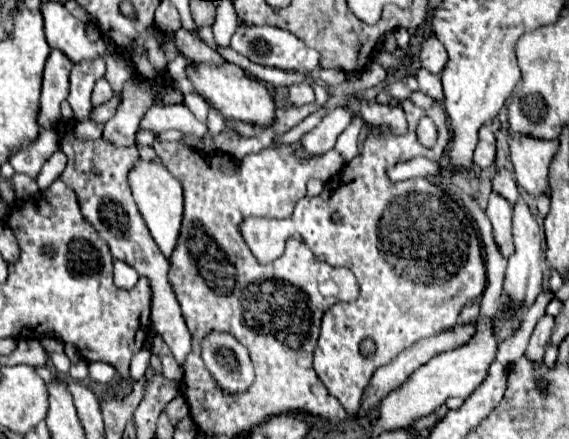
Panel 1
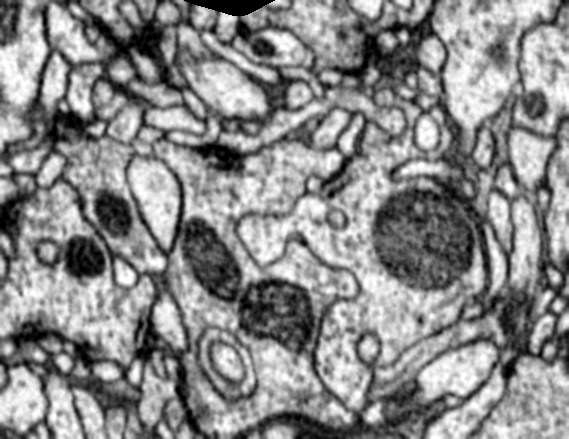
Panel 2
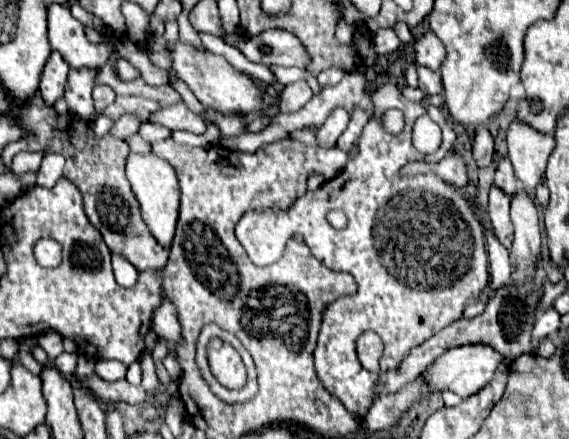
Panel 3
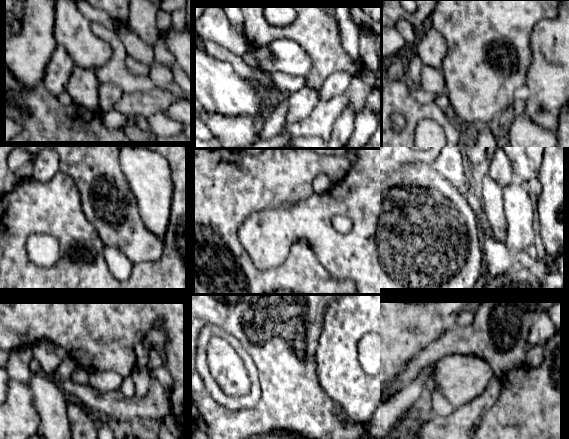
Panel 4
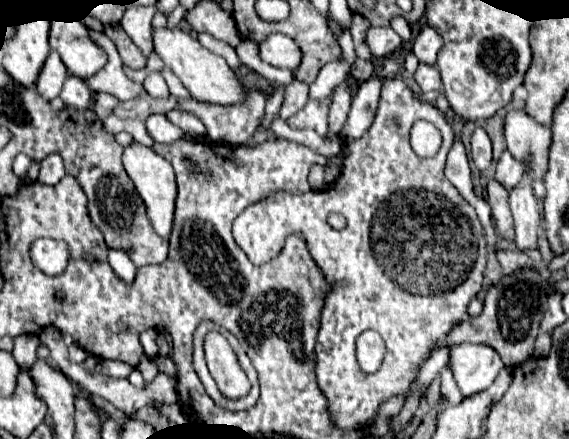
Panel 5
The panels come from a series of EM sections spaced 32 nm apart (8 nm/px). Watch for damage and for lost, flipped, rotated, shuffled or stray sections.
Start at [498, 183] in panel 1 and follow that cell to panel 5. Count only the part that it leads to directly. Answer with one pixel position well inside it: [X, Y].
[510, 172]

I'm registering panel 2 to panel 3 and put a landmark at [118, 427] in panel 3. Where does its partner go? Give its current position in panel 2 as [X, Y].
[118, 427]

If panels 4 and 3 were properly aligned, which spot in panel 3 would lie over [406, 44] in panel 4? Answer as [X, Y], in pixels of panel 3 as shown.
[402, 43]

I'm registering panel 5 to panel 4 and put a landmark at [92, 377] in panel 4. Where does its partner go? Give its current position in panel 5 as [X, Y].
[99, 366]

